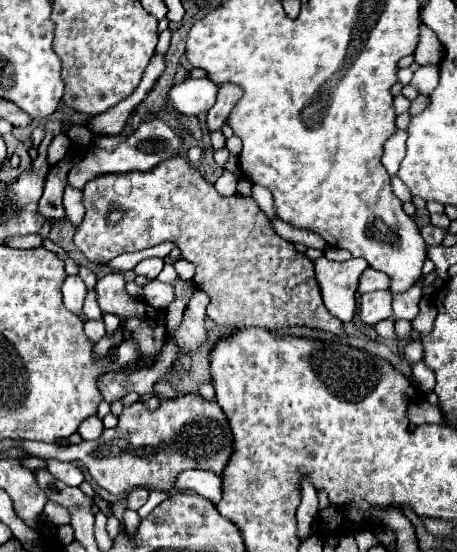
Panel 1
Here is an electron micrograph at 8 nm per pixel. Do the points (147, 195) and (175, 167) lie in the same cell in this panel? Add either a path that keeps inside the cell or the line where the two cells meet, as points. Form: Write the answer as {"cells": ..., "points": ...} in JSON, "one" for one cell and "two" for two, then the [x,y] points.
{"cells":"one","points":[[175,181]]}

